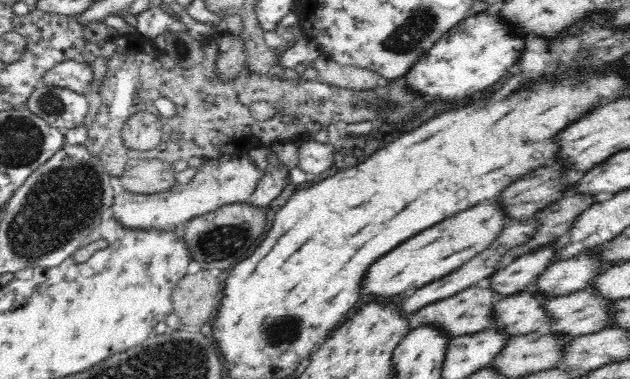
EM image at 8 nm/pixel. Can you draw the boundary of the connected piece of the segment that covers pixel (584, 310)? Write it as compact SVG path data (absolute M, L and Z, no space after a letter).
M595 286L551 297L545 303L547 312L553 318L547 330L575 337L613 327L611 303L613 300L603 296Z

